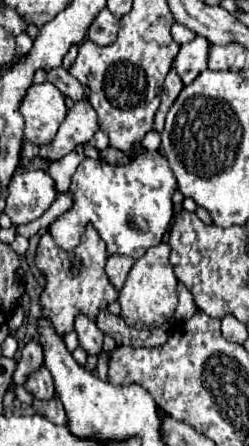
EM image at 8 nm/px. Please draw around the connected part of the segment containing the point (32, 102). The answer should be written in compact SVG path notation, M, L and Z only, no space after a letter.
M33 84L21 104L25 118L25 140L31 144L51 144L61 120L65 120L65 96L53 88L53 84Z

